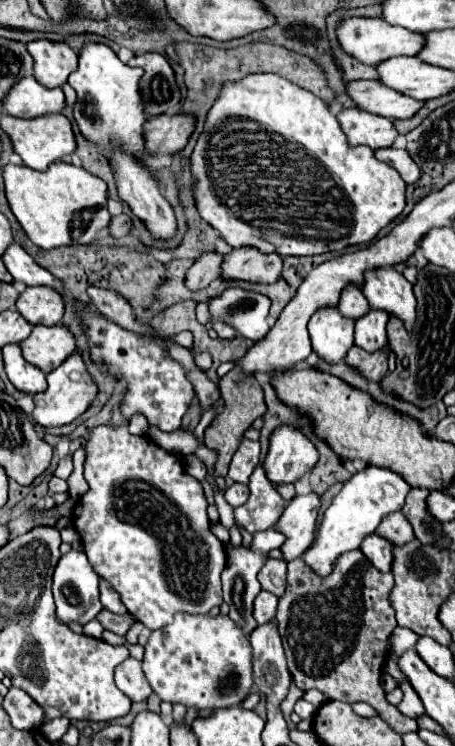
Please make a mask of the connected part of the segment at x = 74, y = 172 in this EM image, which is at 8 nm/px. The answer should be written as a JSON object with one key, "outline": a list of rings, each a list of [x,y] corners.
{"outline":[[[53,162],[45,172],[7,164],[3,168],[3,180],[5,194],[15,218],[23,226],[29,240],[43,250],[71,244],[89,244],[93,236],[105,230],[111,220],[105,208],[107,184],[73,164]]]}

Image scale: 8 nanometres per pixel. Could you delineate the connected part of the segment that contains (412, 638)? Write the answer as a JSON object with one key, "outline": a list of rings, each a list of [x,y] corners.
{"outline":[[[397,626],[397,628],[393,630],[393,634],[391,634],[391,642],[393,642],[393,660],[397,660],[401,652],[413,648],[413,646],[417,644],[417,640],[419,640],[419,636],[417,636],[415,632],[409,632],[409,630]]]}

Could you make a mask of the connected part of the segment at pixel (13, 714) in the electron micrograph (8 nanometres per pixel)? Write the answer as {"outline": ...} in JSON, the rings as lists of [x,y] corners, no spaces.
{"outline":[[[15,686],[9,688],[3,708],[17,730],[33,730],[33,728],[43,726],[45,710],[21,688],[15,688]]]}

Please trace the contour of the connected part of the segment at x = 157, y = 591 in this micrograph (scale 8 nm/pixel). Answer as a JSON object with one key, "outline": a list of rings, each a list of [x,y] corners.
{"outline":[[[97,426],[91,430],[89,438],[87,438],[87,446],[85,446],[85,480],[89,482],[89,492],[81,496],[81,500],[75,504],[73,510],[73,522],[75,528],[85,544],[85,554],[93,566],[93,570],[105,578],[107,582],[111,582],[111,586],[121,594],[121,600],[125,604],[125,608],[129,610],[129,614],[141,622],[143,626],[147,626],[149,630],[159,630],[163,626],[167,626],[173,620],[175,612],[187,612],[187,614],[207,614],[211,608],[221,606],[223,598],[221,598],[221,572],[227,566],[227,554],[223,544],[215,538],[215,534],[211,532],[211,524],[209,524],[209,516],[207,516],[207,500],[203,496],[203,488],[201,482],[195,480],[193,476],[189,476],[183,468],[183,462],[179,456],[165,452],[163,448],[159,448],[155,442],[151,442],[149,438],[143,436],[133,436],[127,432],[125,426],[113,428],[113,426]]]}

